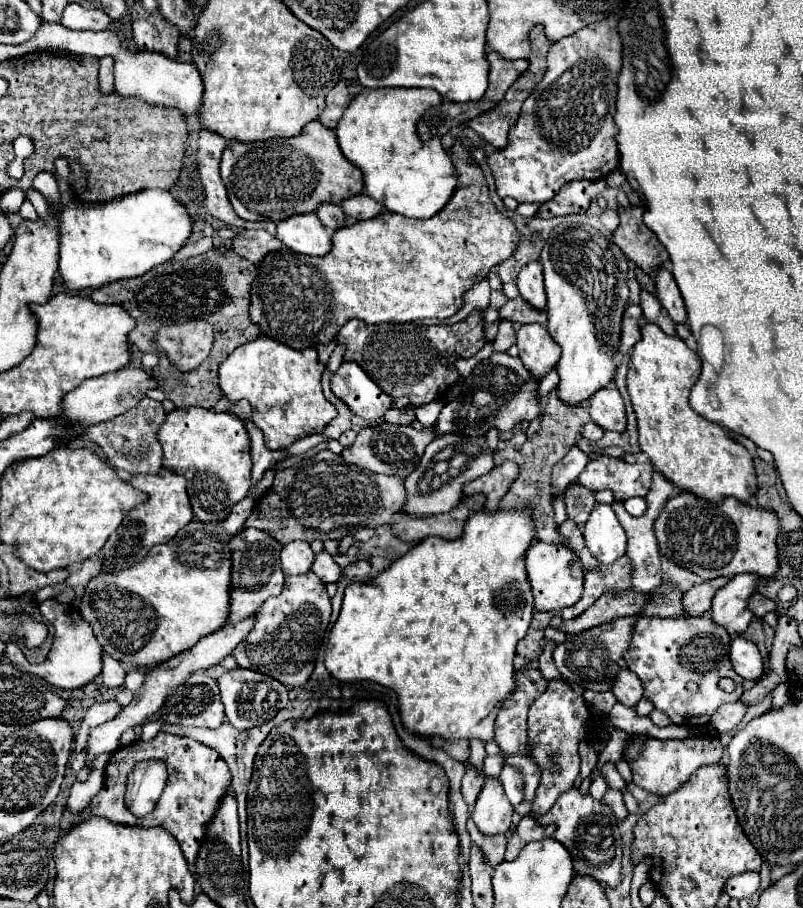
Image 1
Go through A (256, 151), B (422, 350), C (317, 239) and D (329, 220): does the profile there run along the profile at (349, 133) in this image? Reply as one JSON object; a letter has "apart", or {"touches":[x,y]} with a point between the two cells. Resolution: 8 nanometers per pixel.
{"A":{"touches":[349,160]},"B":"apart","C":"apart","D":"apart"}

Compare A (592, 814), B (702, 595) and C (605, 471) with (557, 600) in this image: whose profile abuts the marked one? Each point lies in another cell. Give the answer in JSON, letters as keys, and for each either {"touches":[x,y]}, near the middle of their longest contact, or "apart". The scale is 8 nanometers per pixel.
{"A":"apart","B":"apart","C":"apart"}

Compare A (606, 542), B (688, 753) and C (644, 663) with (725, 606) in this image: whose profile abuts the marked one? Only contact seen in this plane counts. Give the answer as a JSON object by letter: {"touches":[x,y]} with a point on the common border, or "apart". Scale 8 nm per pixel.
{"A":"apart","B":"apart","C":{"touches":[720,626]}}

